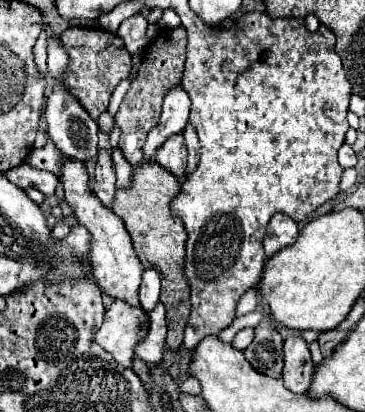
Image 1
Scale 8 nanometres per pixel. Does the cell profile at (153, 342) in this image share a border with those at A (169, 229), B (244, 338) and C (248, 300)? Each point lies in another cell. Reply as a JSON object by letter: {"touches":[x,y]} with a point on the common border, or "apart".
{"A":{"touches":[164,307]},"B":"apart","C":"apart"}

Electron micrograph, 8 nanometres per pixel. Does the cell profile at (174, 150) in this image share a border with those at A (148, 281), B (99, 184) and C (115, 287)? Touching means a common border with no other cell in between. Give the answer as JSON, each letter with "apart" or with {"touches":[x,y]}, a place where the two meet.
{"A":"apart","B":"apart","C":"apart"}

